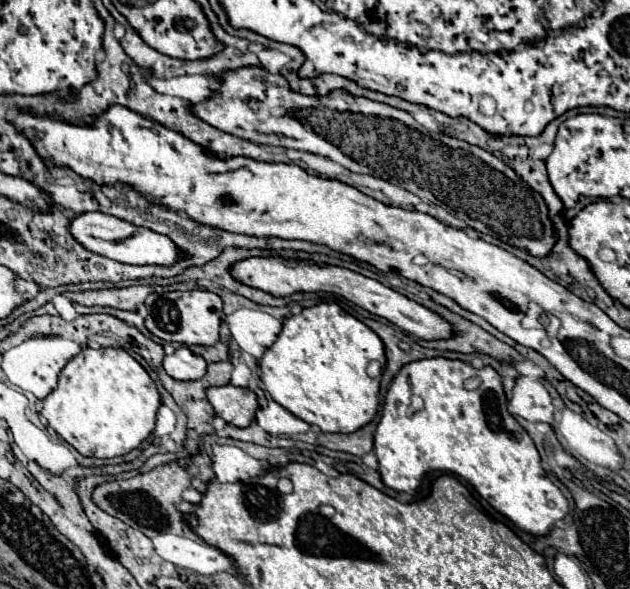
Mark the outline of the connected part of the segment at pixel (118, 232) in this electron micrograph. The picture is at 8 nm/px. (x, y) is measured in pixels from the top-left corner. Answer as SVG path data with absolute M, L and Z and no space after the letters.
M81 213L69 223L69 233L85 249L131 265L173 265L179 259L177 247L165 235L157 235L145 227L135 227L123 219L117 219L107 213Z

